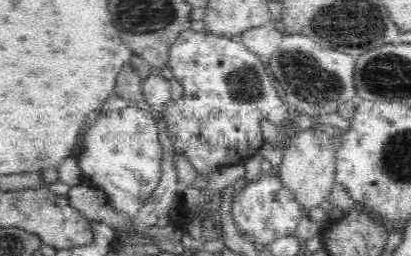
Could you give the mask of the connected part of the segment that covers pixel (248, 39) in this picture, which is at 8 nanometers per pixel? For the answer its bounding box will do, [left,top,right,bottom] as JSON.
[241,21,284,60]

